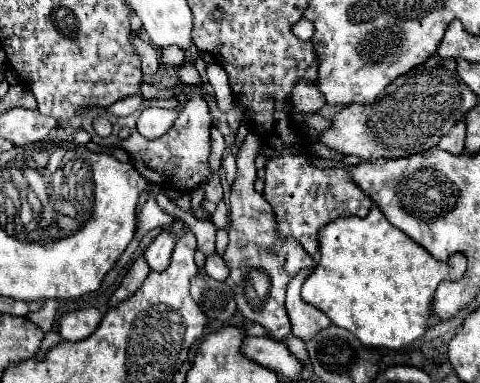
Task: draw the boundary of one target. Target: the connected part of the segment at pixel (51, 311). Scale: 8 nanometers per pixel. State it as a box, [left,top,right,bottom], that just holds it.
[27,301,59,333]

